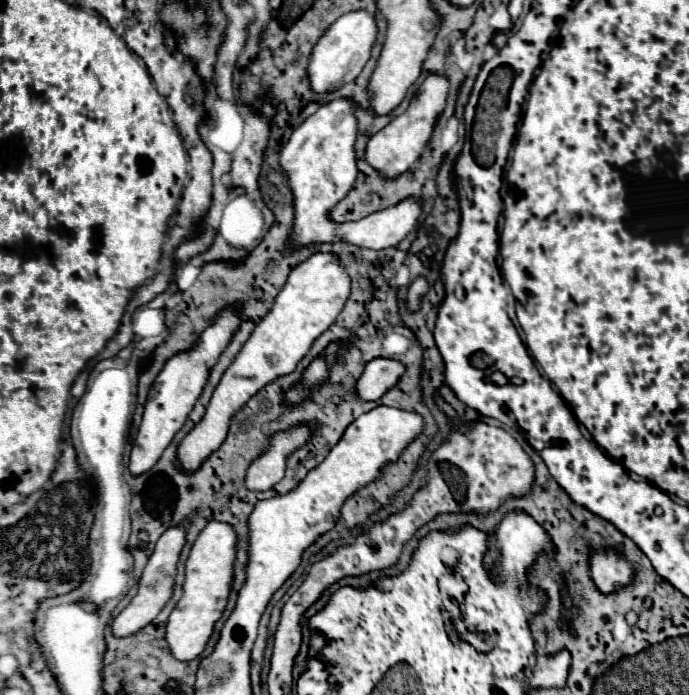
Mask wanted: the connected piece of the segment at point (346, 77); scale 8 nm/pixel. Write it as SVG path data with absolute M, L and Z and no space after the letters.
M357 10L341 16L335 24L329 26L329 30L317 40L317 44L311 50L307 66L309 88L317 94L323 94L323 92L335 92L345 84L353 82L361 74L365 62L369 60L375 38L377 38L377 24L369 12Z

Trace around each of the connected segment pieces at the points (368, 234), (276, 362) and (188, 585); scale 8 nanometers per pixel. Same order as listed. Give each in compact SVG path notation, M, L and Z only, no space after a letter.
M347 98L333 100L311 114L301 126L295 128L287 146L281 150L279 164L287 174L287 182L293 194L293 226L289 234L289 248L299 250L311 244L323 242L349 242L361 248L383 250L397 246L417 224L421 214L421 204L415 198L407 198L387 212L377 212L371 218L357 222L335 222L331 220L331 208L337 206L341 198L349 194L357 178L355 166L355 138L357 138L357 118L355 104Z
M317 252L309 260L301 262L291 274L283 290L277 294L269 314L255 326L249 340L243 344L241 352L235 356L231 366L225 370L213 398L207 406L205 416L195 424L195 428L177 446L177 470L193 474L201 468L201 462L209 458L225 442L231 418L269 382L279 376L291 374L299 360L309 352L311 344L337 320L339 312L349 298L351 280L345 268L339 264L335 254Z
M209 522L205 526L185 562L185 582L183 582L183 596L173 608L173 612L167 618L165 624L165 640L171 648L171 654L177 660L195 660L205 644L211 638L215 622L221 618L227 598L229 598L229 588L233 580L233 562L235 562L235 544L237 536L231 524L225 522Z

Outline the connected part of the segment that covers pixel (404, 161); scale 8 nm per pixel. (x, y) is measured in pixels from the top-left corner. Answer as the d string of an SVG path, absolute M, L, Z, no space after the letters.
M437 74L427 76L425 82L419 86L417 94L411 98L409 108L403 114L399 114L397 118L393 118L383 130L379 130L377 134L373 134L369 138L367 148L365 148L365 160L369 162L369 166L373 166L385 178L397 178L397 174L403 174L405 170L409 170L419 160L421 152L425 150L425 144L429 142L429 138L433 134L437 116L445 108L447 92L449 92L447 78L437 76Z

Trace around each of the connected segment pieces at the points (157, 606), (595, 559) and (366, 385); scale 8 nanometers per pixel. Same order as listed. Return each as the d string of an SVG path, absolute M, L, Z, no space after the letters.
M175 526L169 528L157 542L153 554L149 556L149 562L143 570L143 576L139 578L139 590L133 596L133 600L127 604L127 608L113 618L111 628L113 628L113 636L117 638L127 638L131 634L137 634L139 630L143 630L159 612L161 608L169 602L171 592L173 592L173 582L175 582L175 574L177 574L177 560L181 554L181 548L185 544L185 526Z
M593 550L591 556L591 576L601 592L609 594L621 586L631 584L633 568L629 562L613 550Z
M375 358L371 360L361 378L357 380L357 398L365 400L379 400L389 388L393 388L401 374L405 372L405 366L391 358Z

